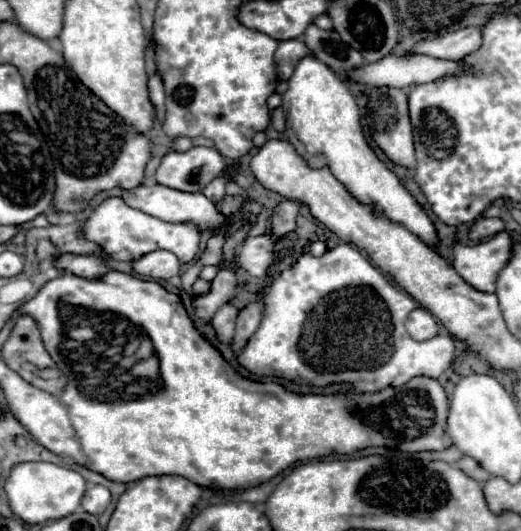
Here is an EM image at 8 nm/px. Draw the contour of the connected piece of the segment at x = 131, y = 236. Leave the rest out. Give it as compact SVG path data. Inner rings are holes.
M109 197L105 199L87 219L85 223L85 237L99 243L109 257L119 261L133 261L139 255L145 255L155 249L167 249L173 251L181 263L189 263L195 259L199 251L201 233L191 223L165 223L157 217L151 217L139 209L129 207L123 203L121 197Z

